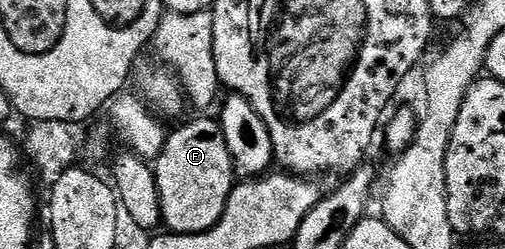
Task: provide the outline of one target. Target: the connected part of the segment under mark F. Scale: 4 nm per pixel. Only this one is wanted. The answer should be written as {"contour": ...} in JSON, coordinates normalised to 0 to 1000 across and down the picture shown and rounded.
{"contour":[[[392,470],[339,530],[309,643],[321,904],[339,936],[400,936],[440,876],[448,807],[467,739],[463,659],[430,482]]]}

